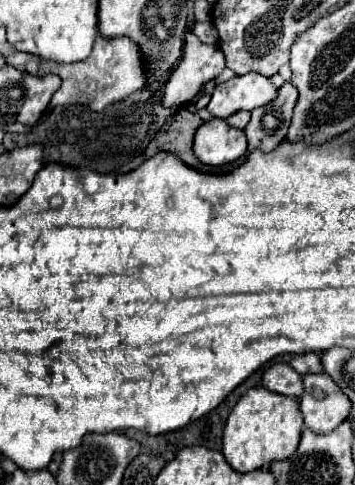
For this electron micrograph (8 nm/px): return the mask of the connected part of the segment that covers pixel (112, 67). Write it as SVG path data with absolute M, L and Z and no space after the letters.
M97 37L95 49L87 59L55 67L55 73L61 77L61 89L53 95L51 105L85 105L91 111L103 111L107 105L129 97L133 91L143 89L143 85L147 83L143 63L145 61L139 47L129 41L129 37Z

